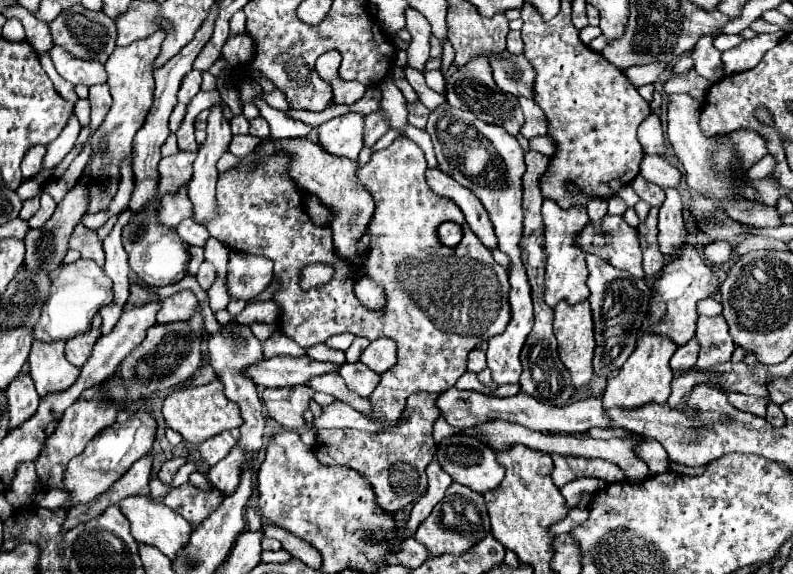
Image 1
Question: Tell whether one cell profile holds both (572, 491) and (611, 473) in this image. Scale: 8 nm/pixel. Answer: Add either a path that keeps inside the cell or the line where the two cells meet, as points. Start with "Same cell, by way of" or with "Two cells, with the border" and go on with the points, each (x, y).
Two cells, with the border (560, 489), (570, 481), (582, 477), (602, 479), (603, 481), (606, 481), (608, 484)

